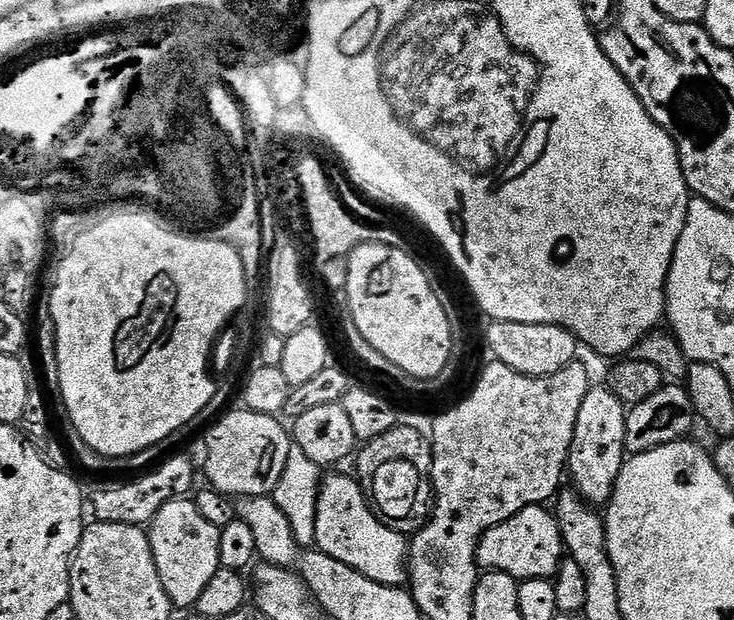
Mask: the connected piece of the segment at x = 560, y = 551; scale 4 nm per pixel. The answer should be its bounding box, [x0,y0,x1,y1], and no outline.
[476,506,565,582]

